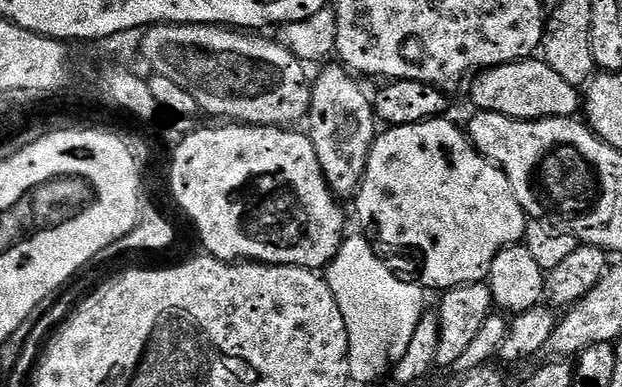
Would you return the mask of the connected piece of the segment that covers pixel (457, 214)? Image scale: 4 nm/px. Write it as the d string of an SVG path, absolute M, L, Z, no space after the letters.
M439 119L437 121L421 121L411 125L396 125L379 132L374 138L374 146L368 155L368 167L362 180L362 185L358 188L356 202L358 201L358 217L371 229L378 233L378 237L386 245L391 245L394 249L415 249L422 253L422 278L421 284L427 290L438 289L445 291L455 289L461 285L477 285L485 282L490 275L492 259L500 255L502 249L509 245L517 245L526 236L526 222L528 220L525 211L520 207L520 203L514 198L512 183L504 175L504 171L498 168L494 162L483 157L473 145L465 132L462 133L450 122L450 119Z

